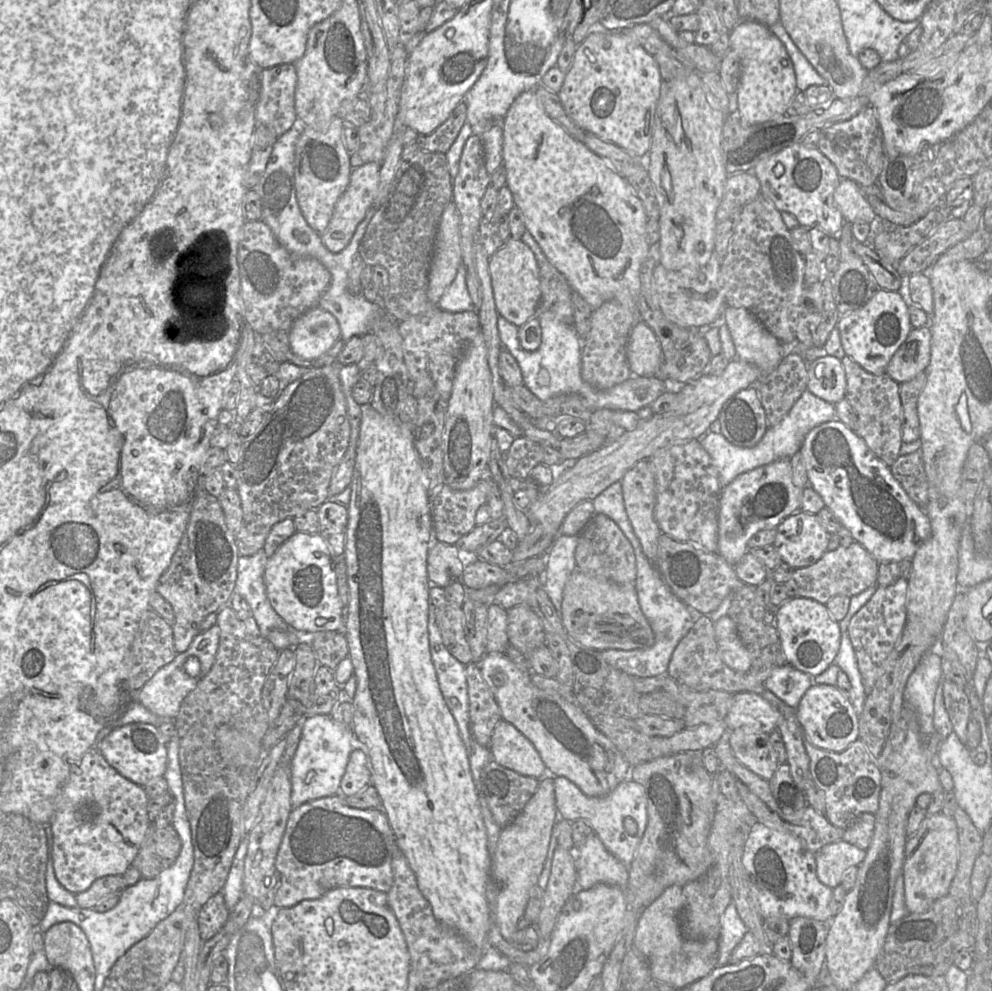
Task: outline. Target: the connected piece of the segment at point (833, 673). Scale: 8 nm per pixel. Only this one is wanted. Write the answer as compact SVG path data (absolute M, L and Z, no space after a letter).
M785 663L775 668L764 686L788 706L796 709L801 698L812 684L836 685L840 667L832 663L824 672L814 677Z

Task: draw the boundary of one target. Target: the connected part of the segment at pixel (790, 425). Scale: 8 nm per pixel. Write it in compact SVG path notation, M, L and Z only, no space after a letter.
M806 389L782 421L775 426L769 426L762 439L753 447L736 446L729 442L721 432L710 432L703 435L700 441L711 457L718 471L719 483L724 488L740 474L780 459L790 459L800 450L806 435L814 427L835 418L835 404L822 400Z

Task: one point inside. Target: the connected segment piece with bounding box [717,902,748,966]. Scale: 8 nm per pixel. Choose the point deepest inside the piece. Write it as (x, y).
(732, 929)

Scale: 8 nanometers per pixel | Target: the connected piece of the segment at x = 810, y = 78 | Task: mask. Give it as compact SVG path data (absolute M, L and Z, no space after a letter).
M779 21L779 27L775 27L773 33L784 44L787 53L792 61L796 76L796 87L799 92L804 92L812 85L825 85L826 81L822 78L807 58L802 54L799 48L790 38L785 28Z

